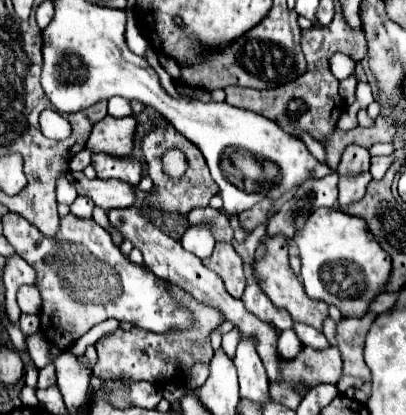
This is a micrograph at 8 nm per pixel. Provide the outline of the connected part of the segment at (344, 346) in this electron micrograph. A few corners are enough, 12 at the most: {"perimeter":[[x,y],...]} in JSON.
{"perimeter":[[376,314],[342,318],[336,342],[342,374],[370,382],[362,358],[364,336]]}

